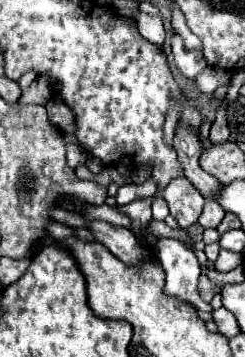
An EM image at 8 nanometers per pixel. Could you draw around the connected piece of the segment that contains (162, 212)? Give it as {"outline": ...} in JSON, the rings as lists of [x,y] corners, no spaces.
{"outline":[[[159,195],[153,197],[153,205],[151,205],[151,209],[153,209],[153,219],[165,219],[165,217],[169,215],[167,201],[165,201],[163,197],[159,197]]]}

